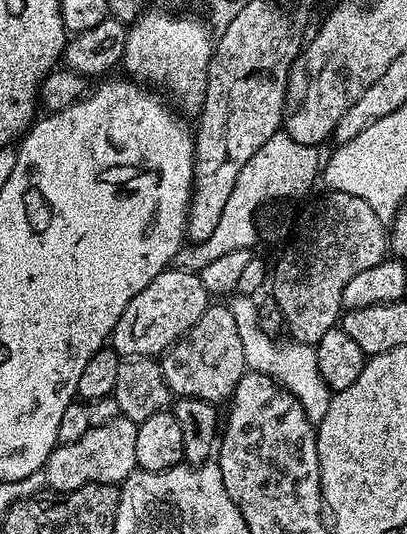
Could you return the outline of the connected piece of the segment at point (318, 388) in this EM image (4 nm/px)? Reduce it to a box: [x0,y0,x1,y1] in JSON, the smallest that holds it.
[229,296,332,423]

